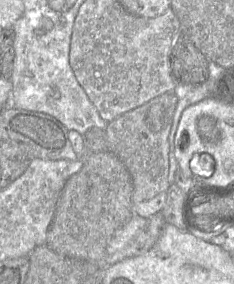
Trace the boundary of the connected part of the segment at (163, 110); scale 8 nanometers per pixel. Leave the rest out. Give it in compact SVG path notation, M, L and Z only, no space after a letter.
M166 92L120 115L106 127L107 150L121 160L132 179L132 206L166 192L170 186L168 136L177 102L176 93Z

